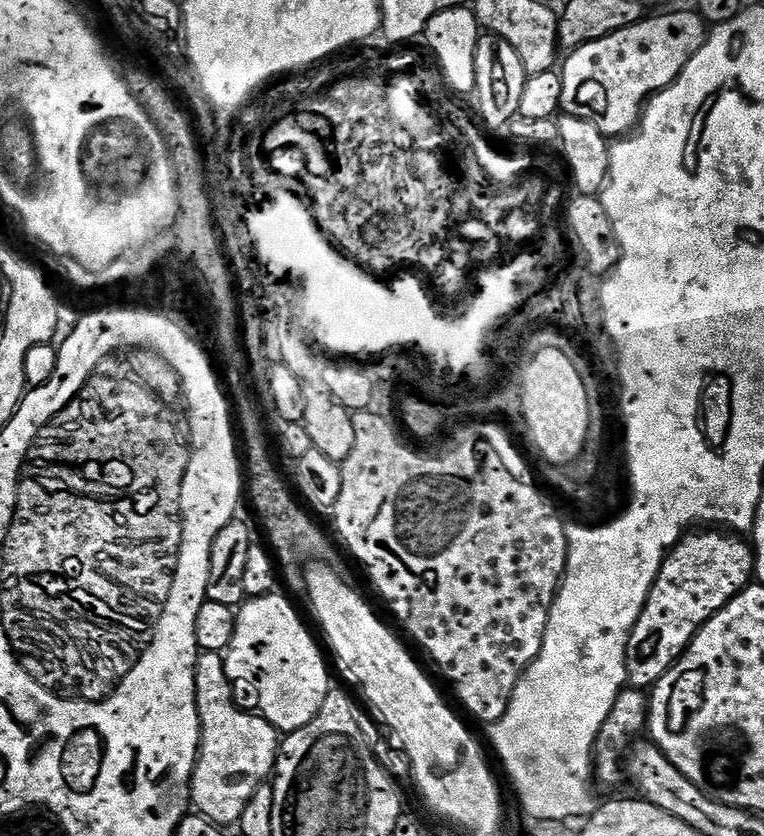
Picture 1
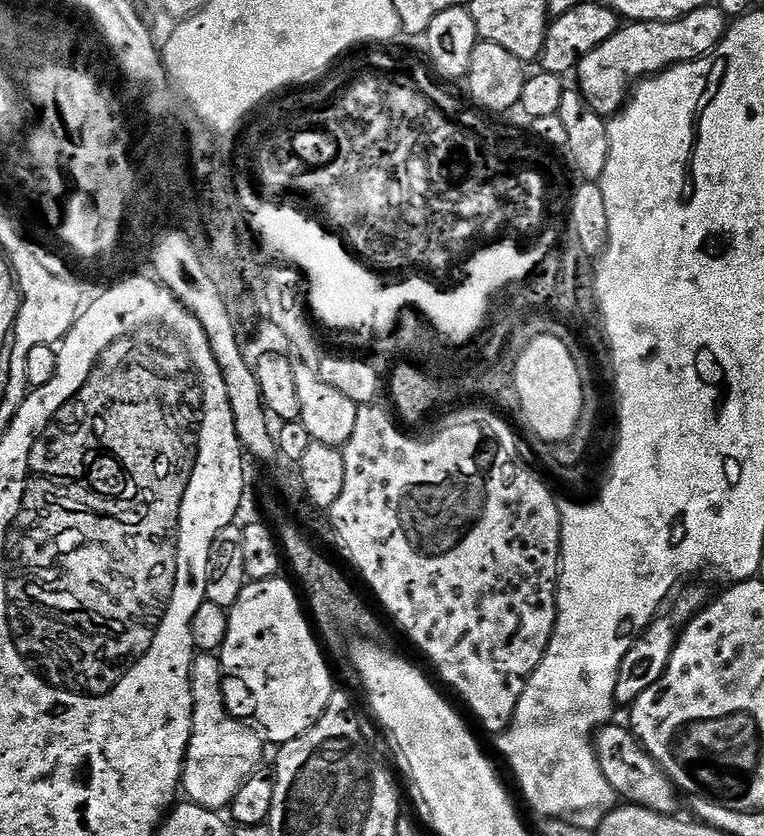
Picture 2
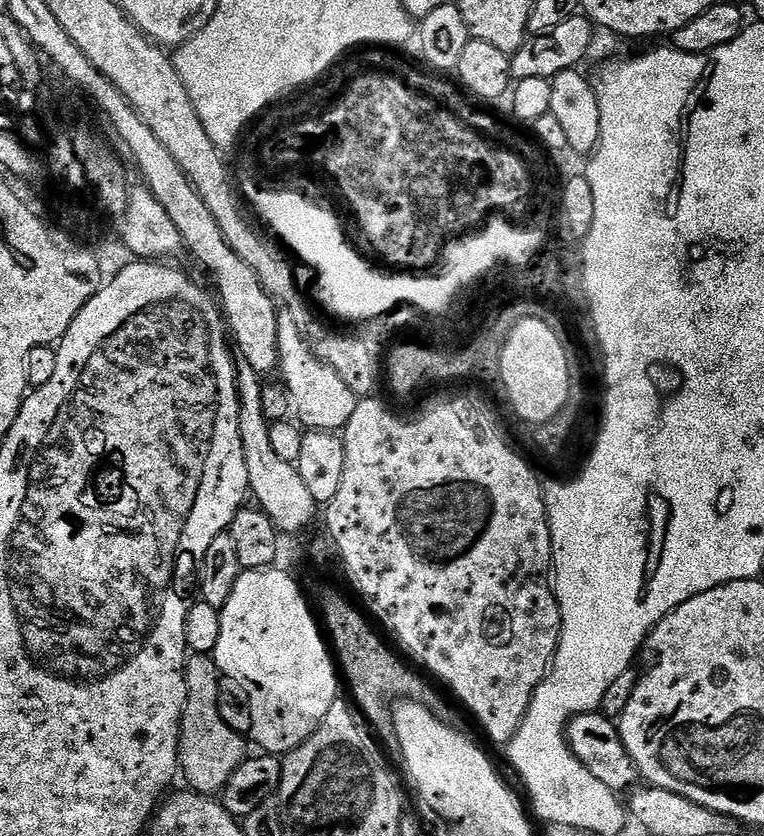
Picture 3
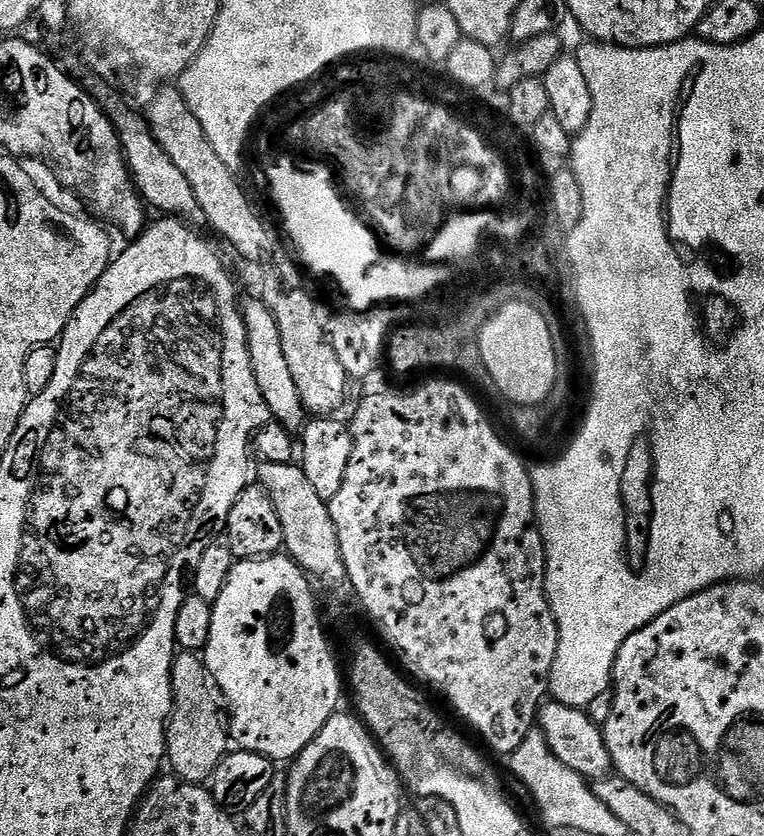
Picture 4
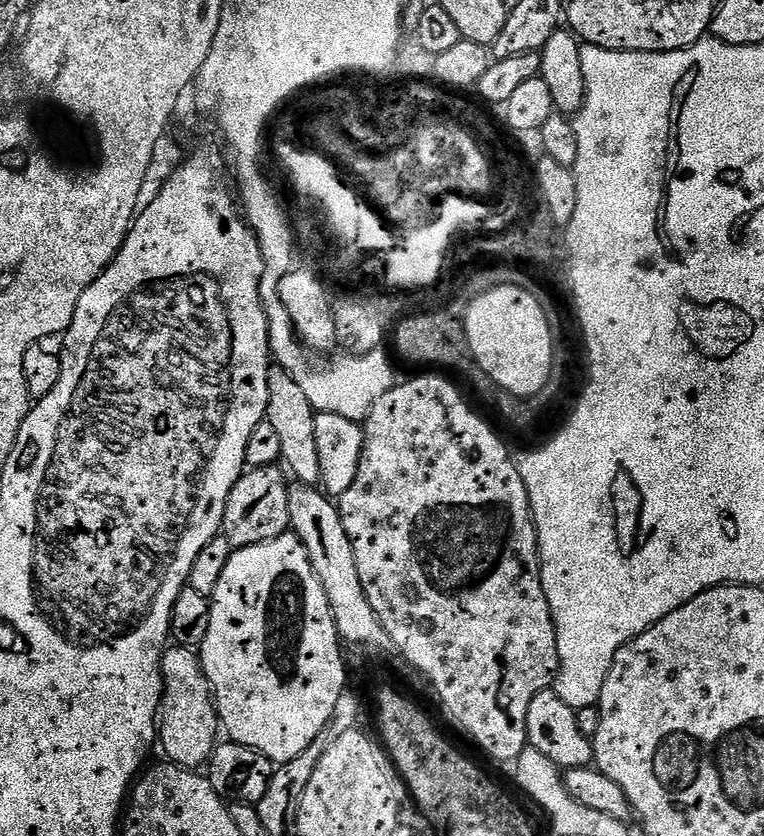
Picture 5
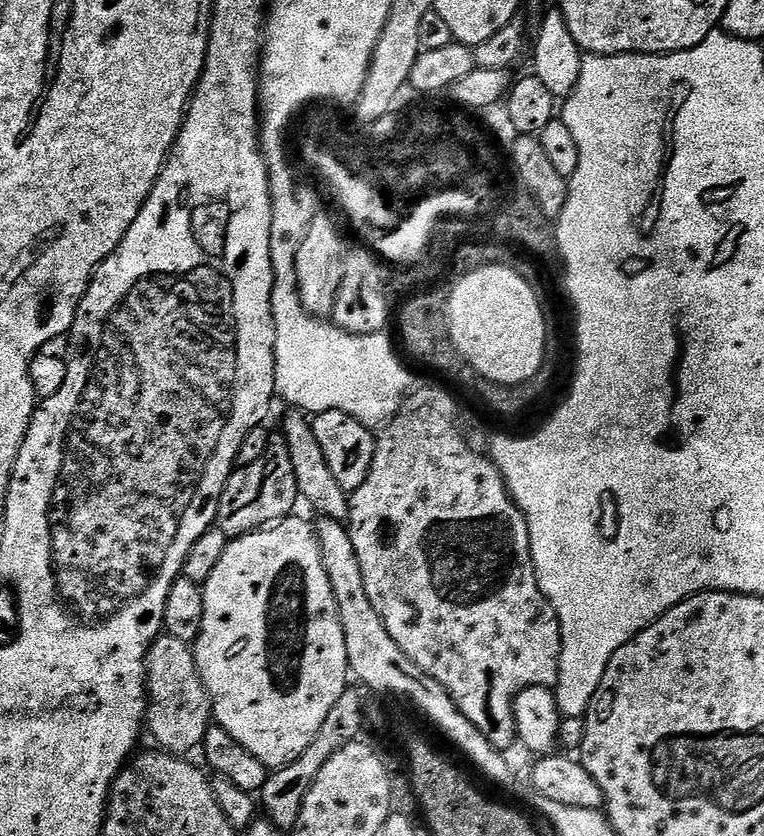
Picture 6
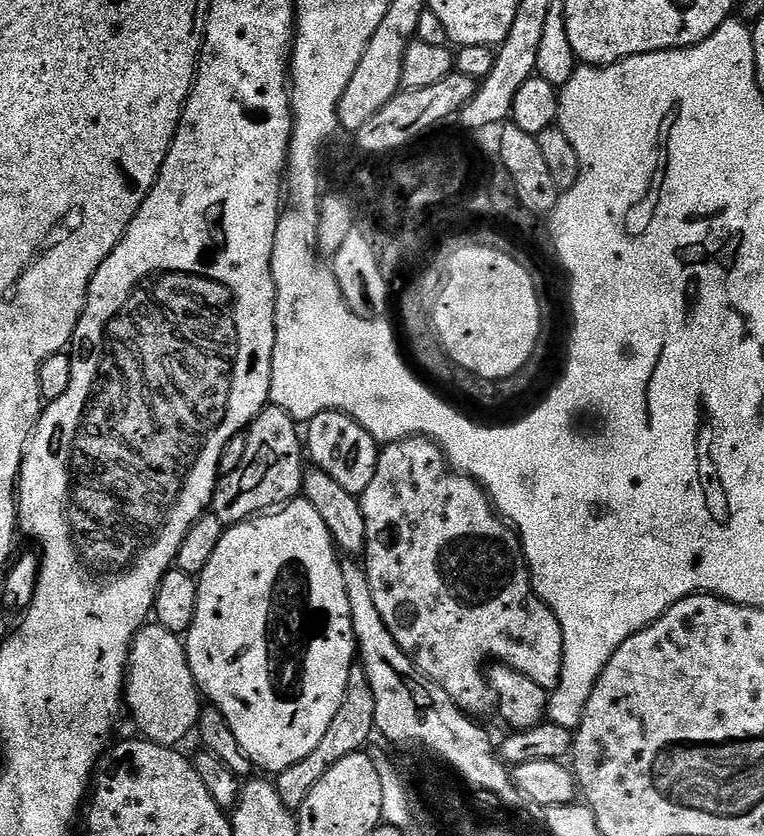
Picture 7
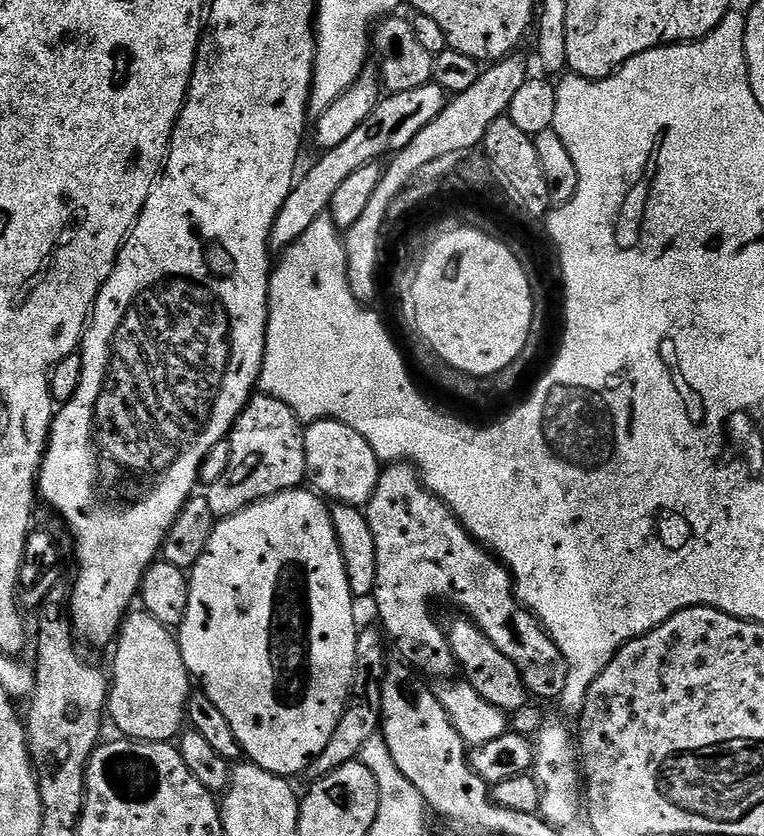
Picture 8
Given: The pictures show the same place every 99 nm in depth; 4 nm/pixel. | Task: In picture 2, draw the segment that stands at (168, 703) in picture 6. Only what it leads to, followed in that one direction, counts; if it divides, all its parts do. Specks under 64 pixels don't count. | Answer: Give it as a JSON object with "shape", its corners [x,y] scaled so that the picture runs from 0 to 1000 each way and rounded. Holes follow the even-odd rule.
{"shape":[[[264,780],[251,786],[251,872],[241,903],[238,947],[250,961],[277,971],[304,963],[312,945],[317,945],[321,935],[344,915],[340,913],[348,896],[344,879],[329,865],[318,866],[298,853],[288,809],[287,783]]]}

